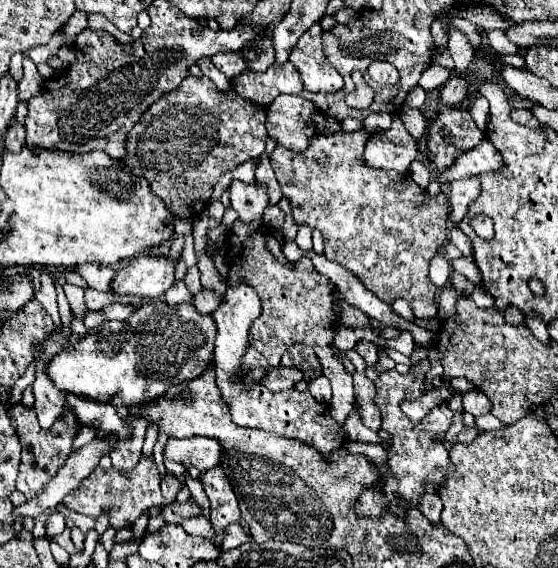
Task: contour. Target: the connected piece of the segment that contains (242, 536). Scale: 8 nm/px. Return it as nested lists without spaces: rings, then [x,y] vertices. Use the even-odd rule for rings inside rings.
[[[232,523],[230,527],[224,529],[224,541],[222,541],[222,551],[230,551],[234,547],[240,547],[242,543],[252,541],[250,535],[242,529],[240,523]]]

